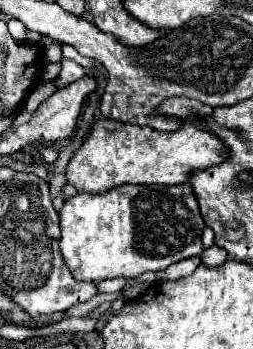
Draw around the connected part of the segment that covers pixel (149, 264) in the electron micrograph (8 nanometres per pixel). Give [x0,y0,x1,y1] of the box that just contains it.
[59,184,205,280]

